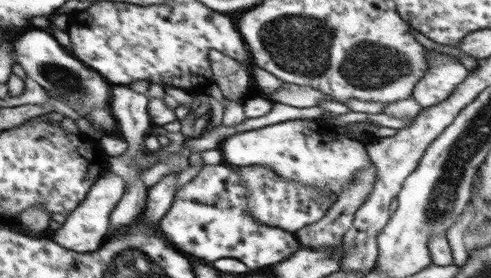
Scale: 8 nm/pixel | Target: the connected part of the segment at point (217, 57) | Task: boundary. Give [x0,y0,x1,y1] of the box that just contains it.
[209,49,252,104]

